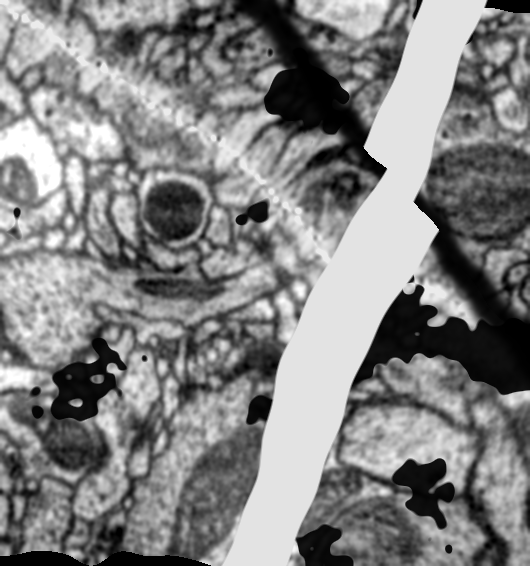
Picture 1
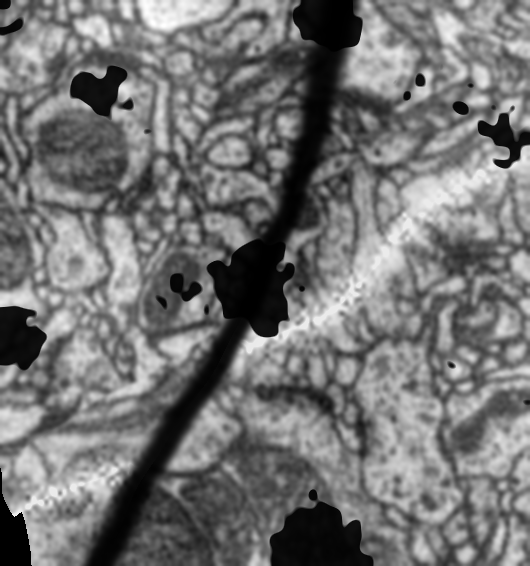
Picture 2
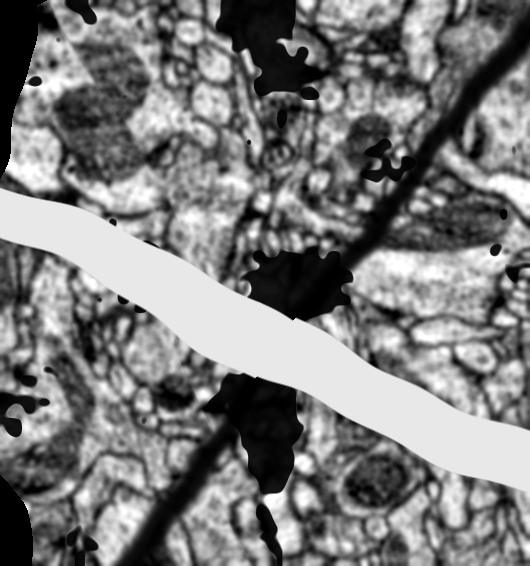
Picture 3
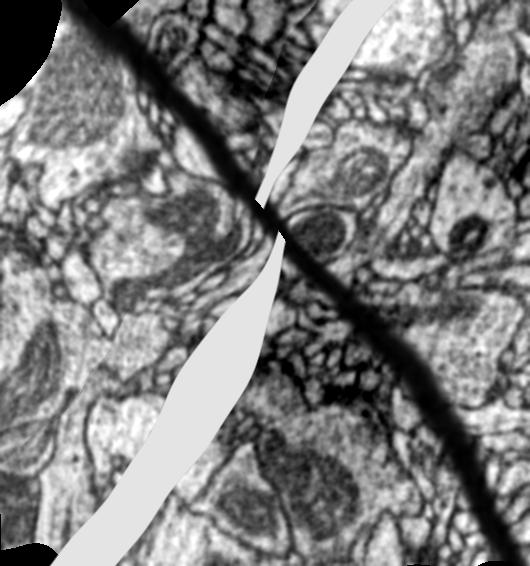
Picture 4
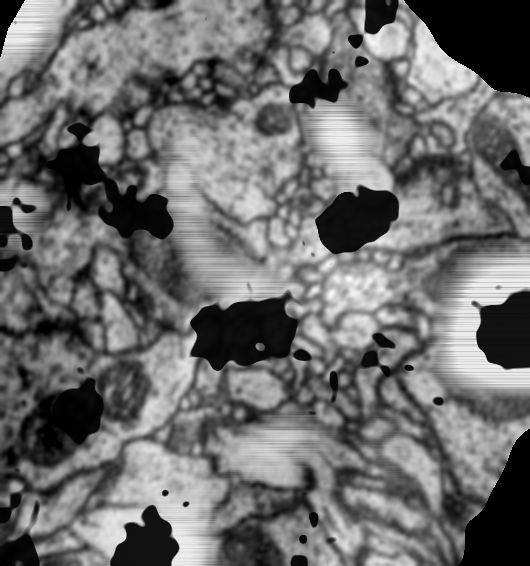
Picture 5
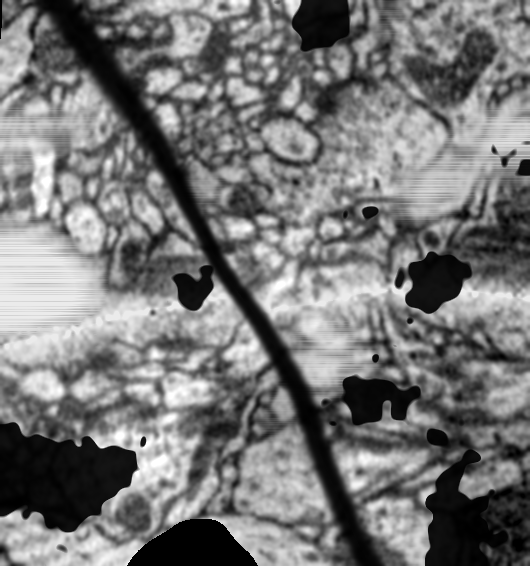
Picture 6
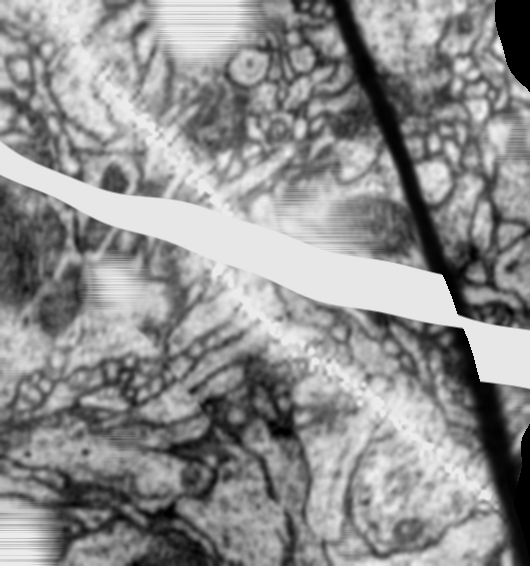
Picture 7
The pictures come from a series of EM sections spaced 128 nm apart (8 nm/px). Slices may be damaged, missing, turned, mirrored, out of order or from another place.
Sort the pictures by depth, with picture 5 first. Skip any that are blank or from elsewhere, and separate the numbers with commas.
5, 6, 7, 2, 1, 4, 3

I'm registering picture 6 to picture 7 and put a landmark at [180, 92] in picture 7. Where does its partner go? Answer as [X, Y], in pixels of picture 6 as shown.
[365, 158]

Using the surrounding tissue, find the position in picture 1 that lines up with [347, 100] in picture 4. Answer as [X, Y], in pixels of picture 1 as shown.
[181, 49]

